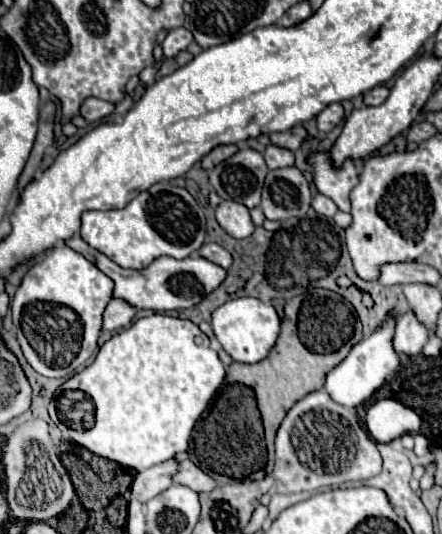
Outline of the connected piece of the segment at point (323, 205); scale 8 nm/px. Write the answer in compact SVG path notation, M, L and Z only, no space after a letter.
M316 194L316 196L312 198L312 208L314 208L316 212L320 212L322 216L334 216L334 214L338 212L336 204L334 204L328 196L322 196L322 194Z

